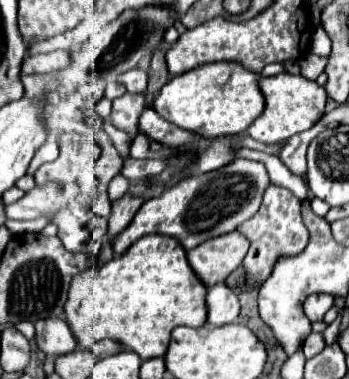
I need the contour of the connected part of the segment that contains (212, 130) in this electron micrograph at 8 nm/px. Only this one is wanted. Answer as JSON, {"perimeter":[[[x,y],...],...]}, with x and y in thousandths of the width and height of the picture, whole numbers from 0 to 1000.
{"perimeter":[[[605,164],[593,174],[564,174],[559,185],[542,185],[530,195],[496,201],[456,243],[456,253],[438,264],[438,290],[473,311],[479,322],[547,343],[564,359],[582,364],[628,364],[628,359],[662,359],[691,354],[713,338],[713,327],[748,301],[754,290],[754,248],[736,227],[736,201],[725,190],[708,190],[691,169],[673,164]]]}

